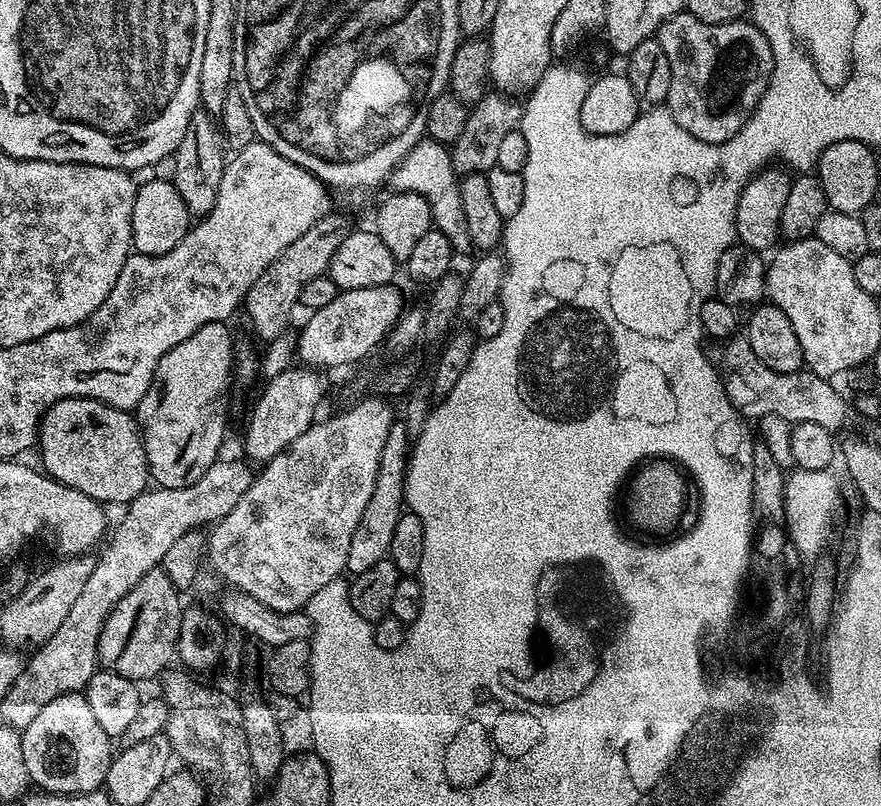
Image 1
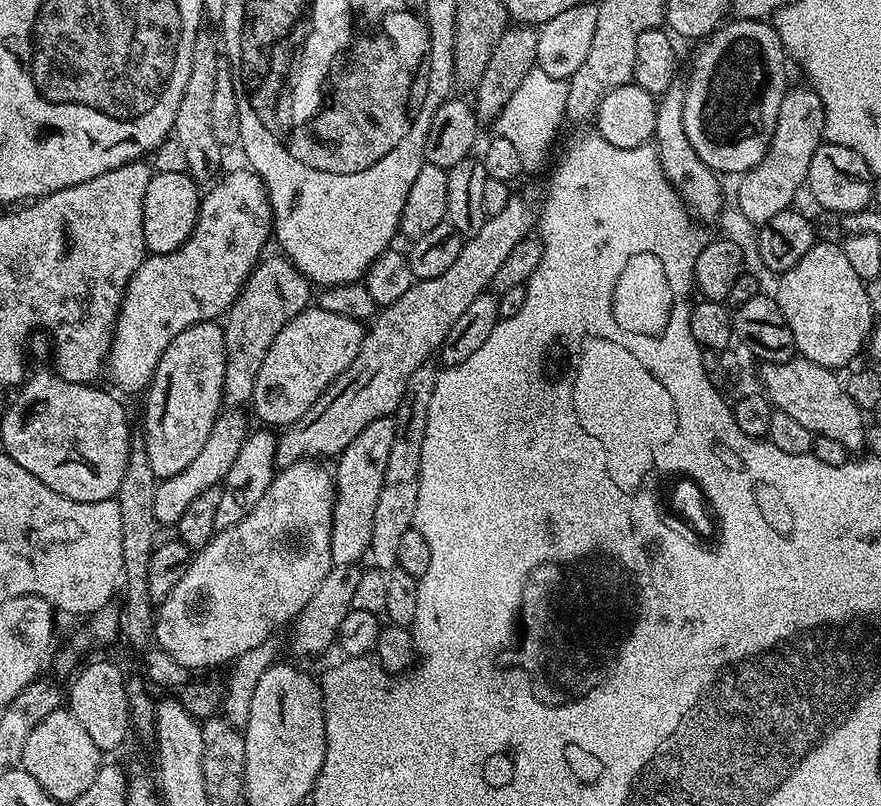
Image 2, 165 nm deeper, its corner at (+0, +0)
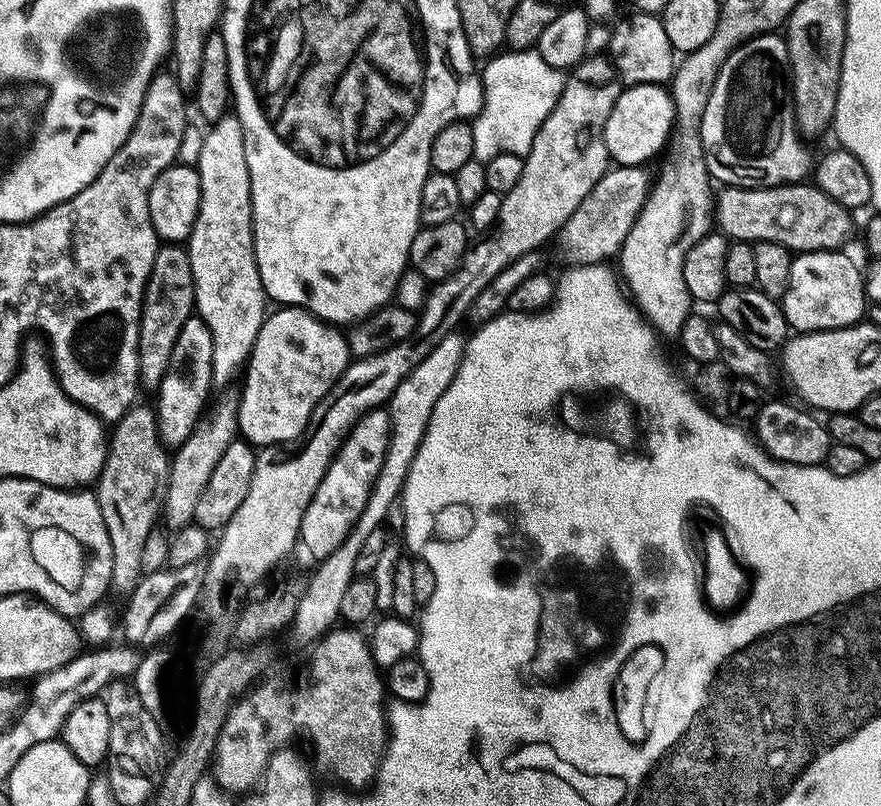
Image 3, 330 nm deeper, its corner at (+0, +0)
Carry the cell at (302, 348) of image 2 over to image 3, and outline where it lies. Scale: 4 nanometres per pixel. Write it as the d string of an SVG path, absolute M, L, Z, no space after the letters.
M280 306L275 310L277 312L269 311L265 315L264 325L258 330L258 338L254 342L246 371L242 376L244 388L242 387L240 392L238 410L239 435L253 446L284 446L297 440L310 422L314 406L318 406L320 399L332 391L337 378L348 369L350 363L348 337L339 327L324 323L304 308Z

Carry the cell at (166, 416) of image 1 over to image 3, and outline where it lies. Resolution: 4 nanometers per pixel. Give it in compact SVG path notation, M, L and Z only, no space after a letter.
M193 314L188 319L186 326L178 333L178 342L174 342L174 354L170 354L170 366L162 378L158 391L155 393L154 411L156 413L156 425L160 431L160 440L169 449L175 450L180 447L186 438L194 430L194 426L200 421L201 416L206 411L206 405L209 403L210 395L208 391L214 388L212 383L212 359L214 358L214 342L206 322L202 322L200 317Z

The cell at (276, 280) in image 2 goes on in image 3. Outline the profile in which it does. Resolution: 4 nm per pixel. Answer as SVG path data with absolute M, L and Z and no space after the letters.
M225 387L221 391L224 393L207 405L204 415L194 426L190 438L186 438L186 442L182 442L171 457L168 465L168 489L164 495L162 509L163 523L168 523L169 529L185 528L187 524L193 523L194 506L198 503L198 498L202 498L202 490L206 490L206 482L210 482L210 474L214 474L214 466L218 466L226 446L230 446L230 442L238 438L240 392L233 388Z

